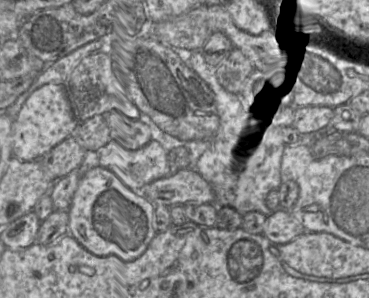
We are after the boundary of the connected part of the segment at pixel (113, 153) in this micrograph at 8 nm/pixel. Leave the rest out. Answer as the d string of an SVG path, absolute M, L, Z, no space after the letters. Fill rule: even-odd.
M110 139L97 151L97 164L112 171L137 192L148 183L171 174L167 152L155 140L140 149L129 150Z

